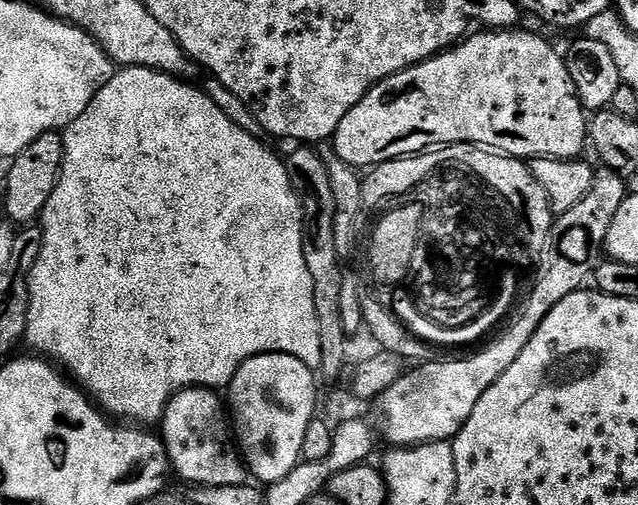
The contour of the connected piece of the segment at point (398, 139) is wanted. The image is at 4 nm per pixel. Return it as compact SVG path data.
M522 27L512 29L500 29L497 31L471 32L461 43L455 44L446 50L445 53L437 53L410 69L400 71L388 79L384 79L379 85L373 85L366 92L364 99L340 119L340 127L336 127L332 138L332 146L337 156L350 164L354 170L366 171L371 167L391 161L397 157L412 157L416 153L425 153L433 147L445 147L447 145L474 145L488 149L497 149L499 153L506 153L510 157L521 157L533 159L535 157L551 157L552 159L564 159L572 161L583 156L582 148L588 145L588 113L578 98L576 83L572 83L572 75L568 75L566 58L561 52L557 53L548 42L534 33L525 33Z

